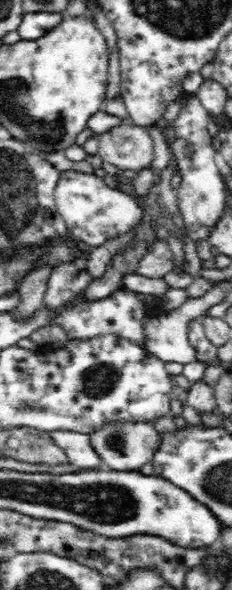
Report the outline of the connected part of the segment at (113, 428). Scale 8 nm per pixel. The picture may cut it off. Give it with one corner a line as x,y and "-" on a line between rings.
117,420
117,423
109,423
99,431
93,431
88,435
95,454
103,461
104,466
109,466
113,471
137,471
140,472
145,464
153,461
155,448
158,446
157,431
152,423
130,423

